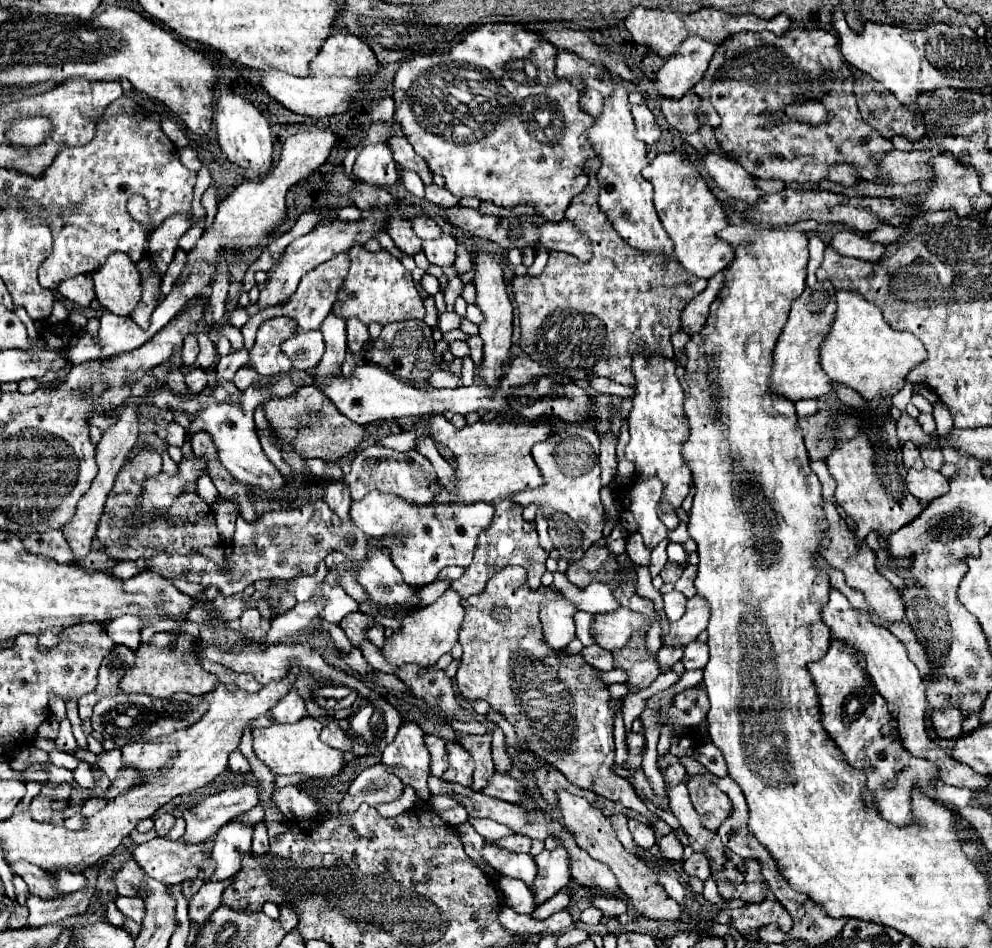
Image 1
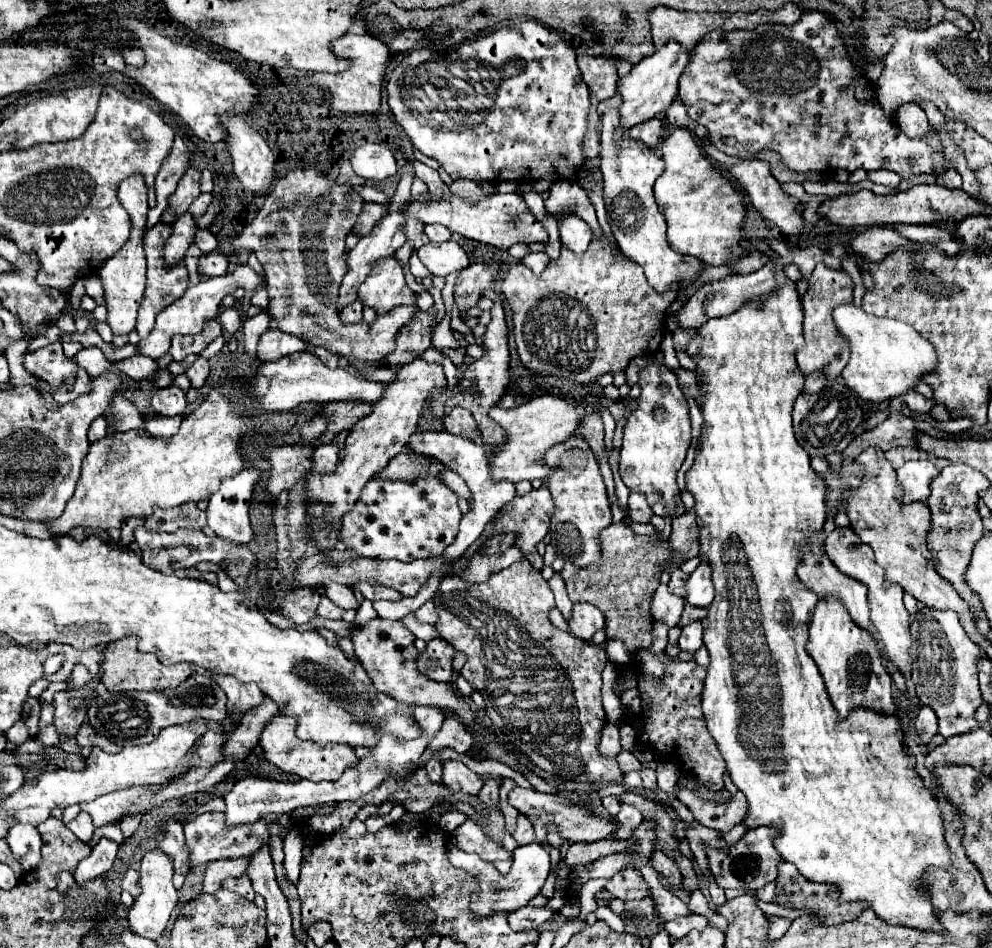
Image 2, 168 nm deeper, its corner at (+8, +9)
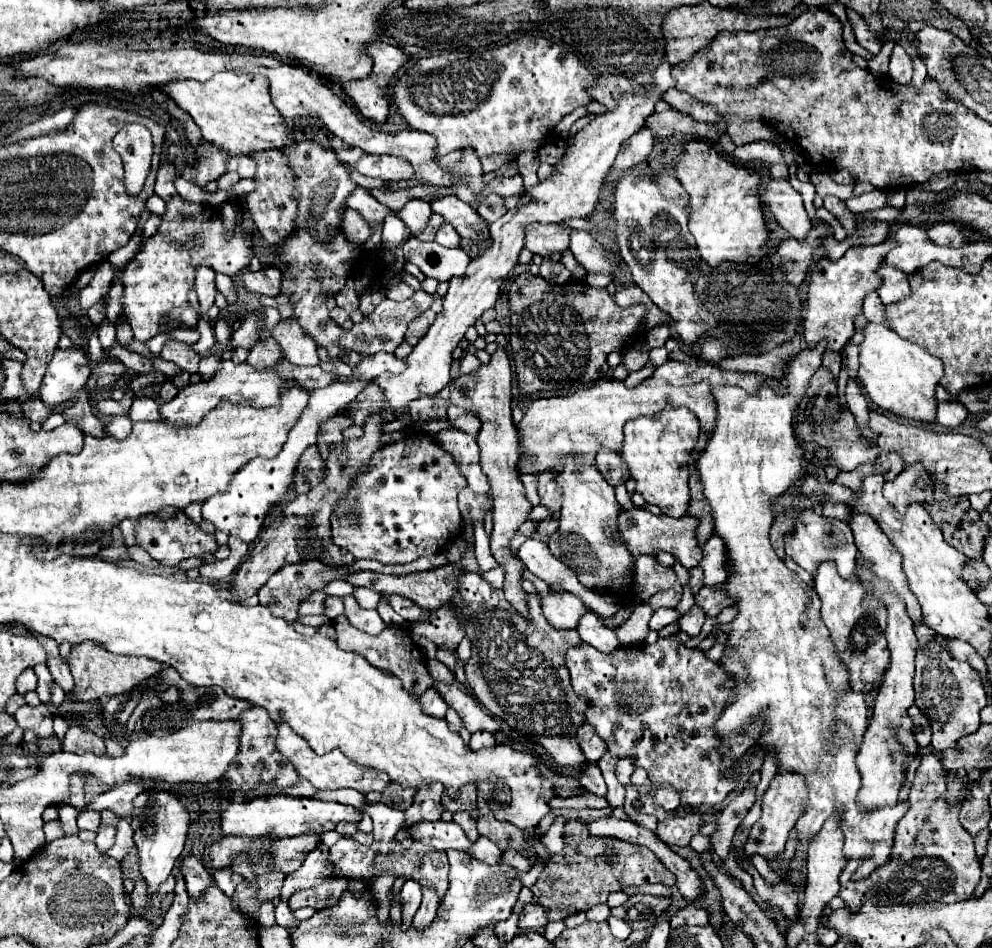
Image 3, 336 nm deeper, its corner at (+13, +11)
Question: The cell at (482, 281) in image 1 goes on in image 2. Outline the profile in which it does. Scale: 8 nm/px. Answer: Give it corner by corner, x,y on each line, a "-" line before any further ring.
495,303
491,307
491,323
487,325
487,331
483,335
483,357
467,365
461,381
459,381
459,395
461,395
461,407
469,409
473,413
473,419
479,425
479,431
483,433
483,443
497,443
501,439
501,427
497,423
489,423
485,415
489,413
489,407
493,407
501,395
505,393
505,387
509,385
509,347
507,347
507,325
503,317
503,307

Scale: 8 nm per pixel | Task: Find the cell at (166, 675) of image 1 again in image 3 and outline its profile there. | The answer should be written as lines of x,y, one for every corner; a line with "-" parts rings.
90,641
72,647
70,655
66,657
66,663
68,663
70,673
74,677
72,701
94,701
94,699
100,699
100,697
120,695
120,693
130,691
134,685
142,683
144,679
162,671
162,665
158,661
152,661
148,657
112,655
106,649
100,649
100,645
92,645

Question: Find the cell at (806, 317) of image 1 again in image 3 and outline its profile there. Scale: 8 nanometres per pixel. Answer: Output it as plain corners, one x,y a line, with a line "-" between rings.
892,237
878,245
858,245
850,247
844,257
838,261
820,259
812,273
810,273
810,289
808,289
808,301
806,301
806,319
804,319
804,337
808,347
816,347
818,341
826,339
828,349
842,351
842,347
850,341
854,335
854,317
862,313
864,297
878,291
882,277
878,275
880,265
884,263
888,251
896,245

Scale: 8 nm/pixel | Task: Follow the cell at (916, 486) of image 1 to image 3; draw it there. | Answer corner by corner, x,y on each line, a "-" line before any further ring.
914,465
914,469
904,469
894,481
888,481
884,485
884,497
898,505
910,505
910,503
928,503
932,501
932,489
918,489
916,487
916,479
924,477
928,481
928,475
924,473
924,469
920,469
918,465

